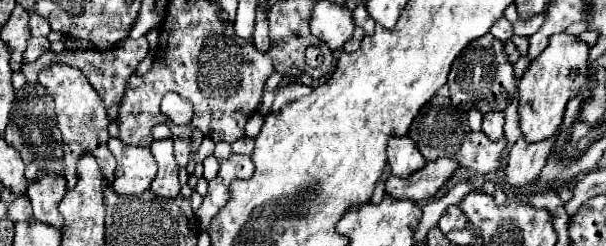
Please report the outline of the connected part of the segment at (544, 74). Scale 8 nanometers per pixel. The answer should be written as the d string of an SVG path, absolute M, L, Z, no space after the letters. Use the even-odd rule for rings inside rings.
M557 33L549 37L549 45L545 51L529 65L525 71L523 79L519 81L519 123L521 123L521 133L529 143L543 141L551 135L557 133L563 113L567 107L567 101L573 99L579 93L579 87L587 81L587 57L589 57L589 45L579 41L575 35L569 33ZM585 61L585 69L581 65ZM571 71L579 71L575 79L571 79Z

